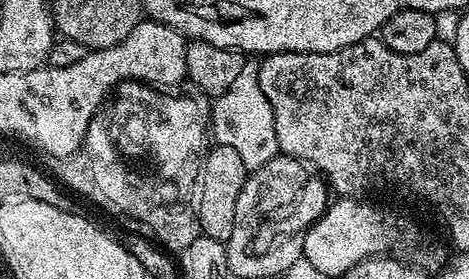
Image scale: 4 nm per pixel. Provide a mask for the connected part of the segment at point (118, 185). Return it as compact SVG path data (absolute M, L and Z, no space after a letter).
M124 81L93 115L78 151L72 157L54 162L54 176L72 194L88 197L93 204L111 213L120 213L123 217L132 217L148 225L155 232L154 240L164 250L181 255L189 243L201 235L196 205L201 162L205 156L205 113L199 110L193 98L174 97L171 93L174 92L160 91L138 81Z

